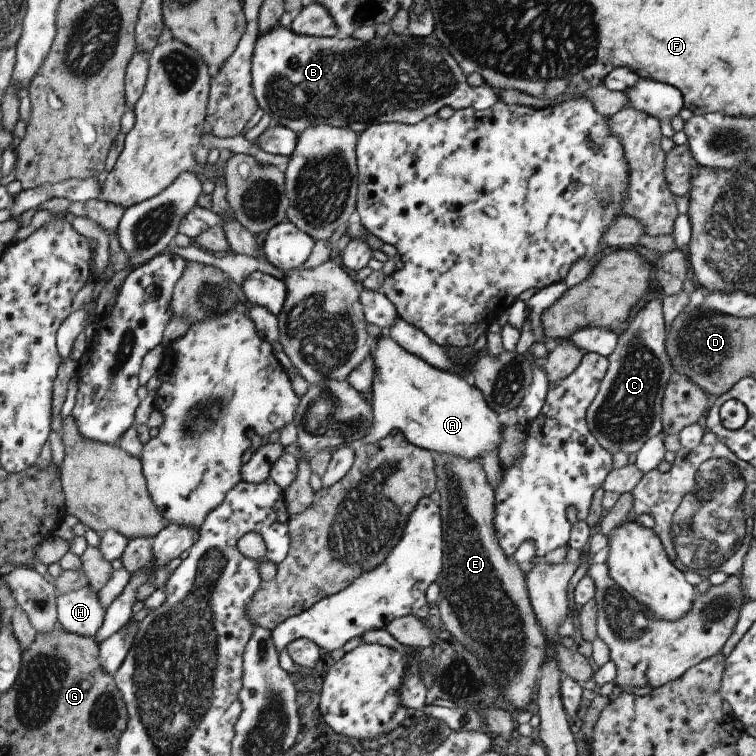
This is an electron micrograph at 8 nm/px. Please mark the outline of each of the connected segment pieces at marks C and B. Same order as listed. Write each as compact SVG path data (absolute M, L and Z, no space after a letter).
M653 298L638 310L627 328L619 332L613 352L606 356L608 367L587 407L585 420L597 444L612 455L616 452L635 454L646 440L662 430L664 386L673 371L665 352L665 339L662 301Z
M280 23L273 27L273 30L260 34L255 50L252 56L252 77L253 90L257 97L260 108L270 116L272 123L277 125L285 125L292 128L297 133L302 133L311 125L319 123L329 123L330 125L339 127L354 128L359 135L363 134L374 124L381 123L405 123L406 125L419 124L428 116L437 114L443 106L450 106L455 111L459 109L474 108L478 111L486 111L488 108L494 107L500 100L499 90L493 86L473 87L467 82L467 75L457 62L456 57L449 52L441 43L430 42L428 37L416 37L413 35L398 35L397 33L389 33L386 37L374 36L370 41L353 40L350 36L337 37L312 37L309 35L301 35L293 29L285 28Z

